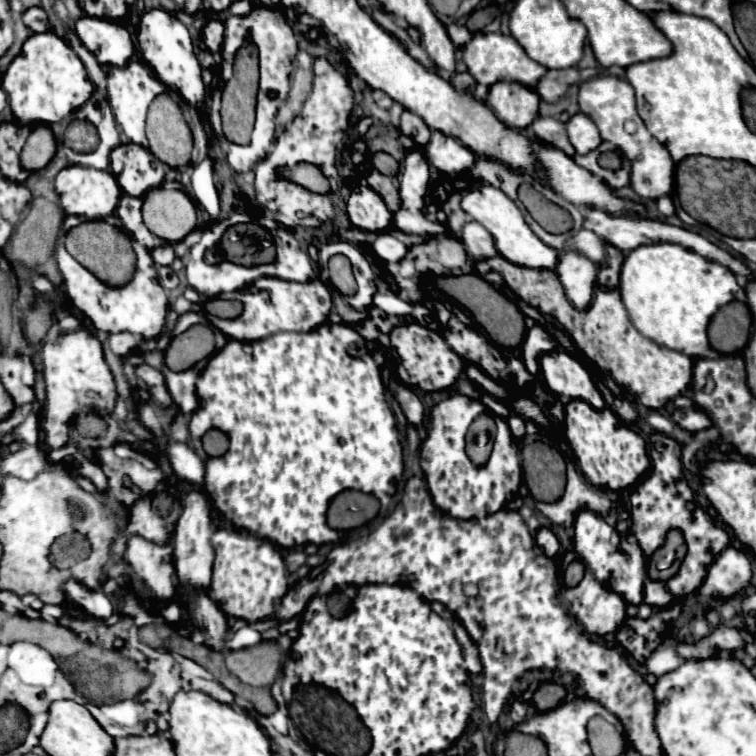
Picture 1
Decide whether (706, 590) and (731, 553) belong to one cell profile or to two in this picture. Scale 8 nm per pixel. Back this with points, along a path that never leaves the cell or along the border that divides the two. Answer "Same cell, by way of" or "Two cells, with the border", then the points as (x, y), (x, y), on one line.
Same cell, by way of (725, 575)

